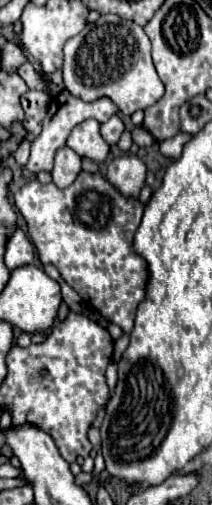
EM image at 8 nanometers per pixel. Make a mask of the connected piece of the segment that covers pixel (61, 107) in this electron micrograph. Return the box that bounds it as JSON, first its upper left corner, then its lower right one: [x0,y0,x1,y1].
[26,89,118,175]

